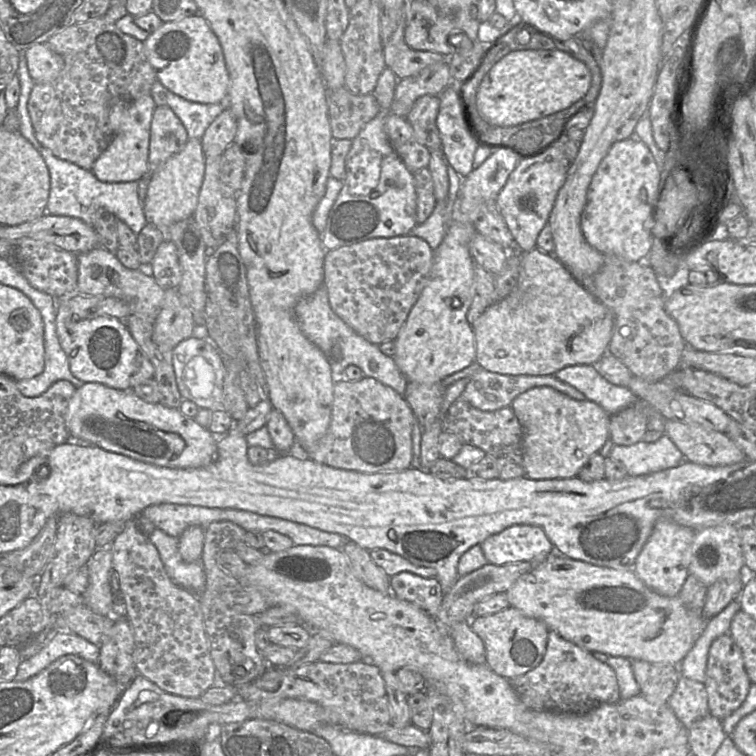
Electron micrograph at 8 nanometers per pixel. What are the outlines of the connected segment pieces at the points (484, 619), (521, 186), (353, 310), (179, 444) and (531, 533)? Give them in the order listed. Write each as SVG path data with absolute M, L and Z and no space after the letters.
M512 606L492 615L473 616L470 627L484 644L485 664L506 679L521 676L540 664L550 631L542 621L528 617Z
M563 142L557 143L541 155L523 157L499 192L497 206L514 240L524 252L536 248L538 235L548 223L570 164L563 152Z
M412 235L374 238L327 251L324 259L324 285L332 310L371 343L380 345L385 341L394 341L428 281L433 255L434 251L425 240Z
M90 382L90 383L85 383L79 388L76 388L76 391L71 397L65 413L65 424L68 428L71 439L73 441L78 441L80 443L89 443L91 445L100 447L106 451L122 454L132 459L161 466L161 467L199 468L213 462L217 455L218 437L212 434L208 428L204 428L201 425L199 425L194 420L194 418L185 416L183 413L180 412L178 408L170 408L168 406L161 404L160 402L158 403L146 402L143 399L136 396L131 390L118 390L101 383Z
M532 525L509 526L487 537L480 547L488 564L493 565L538 562L556 552L545 532Z

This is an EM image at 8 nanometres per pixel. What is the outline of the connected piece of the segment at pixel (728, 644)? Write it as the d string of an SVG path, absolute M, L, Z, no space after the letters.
M729 633L712 643L703 683L708 697L709 714L720 720L731 715L746 699L752 683L744 667L741 649Z

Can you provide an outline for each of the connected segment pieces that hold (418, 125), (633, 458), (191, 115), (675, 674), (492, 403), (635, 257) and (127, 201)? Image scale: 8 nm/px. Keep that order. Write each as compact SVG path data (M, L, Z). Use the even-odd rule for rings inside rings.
M424 95L416 100L406 117L414 130L417 141L431 152L442 149L442 141L436 124L439 107L438 95Z
M666 434L654 443L639 441L630 446L615 444L609 457L623 463L627 476L633 477L674 468L685 460L682 452Z
M157 79L153 83L150 91L156 106L168 106L180 119L184 125L188 139L201 139L207 127L225 109L225 103L198 103L186 100L165 88Z
M643 660L631 661L640 694L653 705L668 704L681 677L678 665Z
M479 369L471 378L461 399L482 411L496 411L512 404L517 396L527 390L547 386L575 400L585 400L585 395L554 375L504 375Z
M635 131L630 138L613 144L588 188L581 216L586 241L604 255L615 255L630 262L645 261L654 241L651 229L660 197L660 180L661 171L653 154Z
M39 144L38 151L50 175L50 191L46 206L46 214L68 216L82 220L93 226L97 209L106 209L118 220L125 222L131 230L138 234L148 223L139 200L138 181L109 183L102 182L90 170L83 169L71 162L57 158L49 149Z

